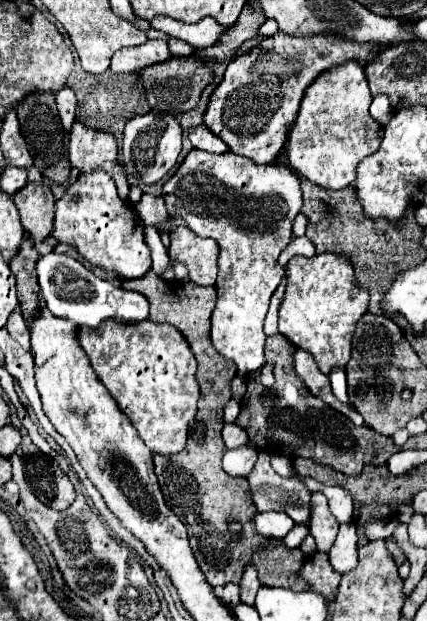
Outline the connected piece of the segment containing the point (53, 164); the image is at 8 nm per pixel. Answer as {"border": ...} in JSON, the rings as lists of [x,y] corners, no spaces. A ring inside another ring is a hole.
{"border":[[[36,92],[26,96],[26,100],[22,100],[16,108],[18,114],[18,122],[20,122],[20,130],[22,136],[28,144],[30,156],[34,156],[34,166],[42,172],[42,176],[54,184],[66,184],[70,178],[70,162],[66,156],[66,148],[68,148],[68,132],[62,128],[60,120],[58,120],[58,110],[54,104],[54,94],[50,92]]]}

